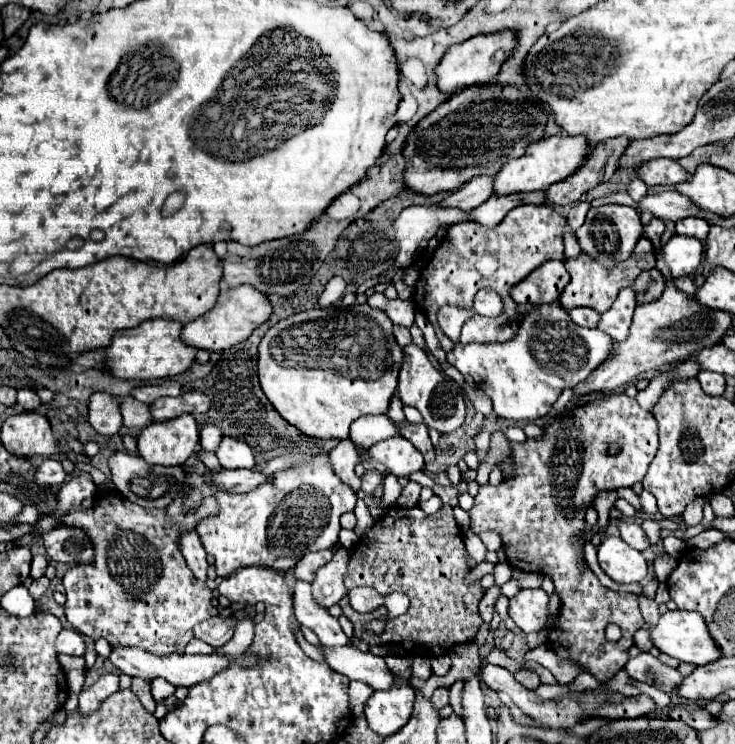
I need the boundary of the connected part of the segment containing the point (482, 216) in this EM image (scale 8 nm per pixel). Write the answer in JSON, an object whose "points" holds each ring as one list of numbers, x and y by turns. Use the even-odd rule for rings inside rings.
{"points":[[533,191,533,193,513,193,513,195,493,195,489,201,473,209,469,215,475,223,483,227,495,227,503,221,503,217,519,207,519,205,541,205,545,203,545,191]]}

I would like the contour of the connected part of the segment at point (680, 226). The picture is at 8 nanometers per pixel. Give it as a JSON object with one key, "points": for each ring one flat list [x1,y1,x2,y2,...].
{"points":[[687,217,687,219,679,219,675,223,675,231,679,235,689,235,689,237,697,237,697,239,705,241,705,237,709,233,709,223,699,217]]}

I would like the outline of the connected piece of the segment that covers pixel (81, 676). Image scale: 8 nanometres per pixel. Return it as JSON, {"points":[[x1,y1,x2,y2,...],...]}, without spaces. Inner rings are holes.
{"points":[[77,669,67,671,67,683,69,683,69,689,73,693,81,693,83,681,85,681,85,671,77,671]]}

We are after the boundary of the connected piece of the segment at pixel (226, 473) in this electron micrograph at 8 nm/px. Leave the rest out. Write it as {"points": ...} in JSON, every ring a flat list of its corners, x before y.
{"points":[[219,469,219,471,209,471,213,481,217,481,219,489,231,491,231,493,247,493,261,485,263,481,271,479,265,477,261,471,251,471,251,469]]}

